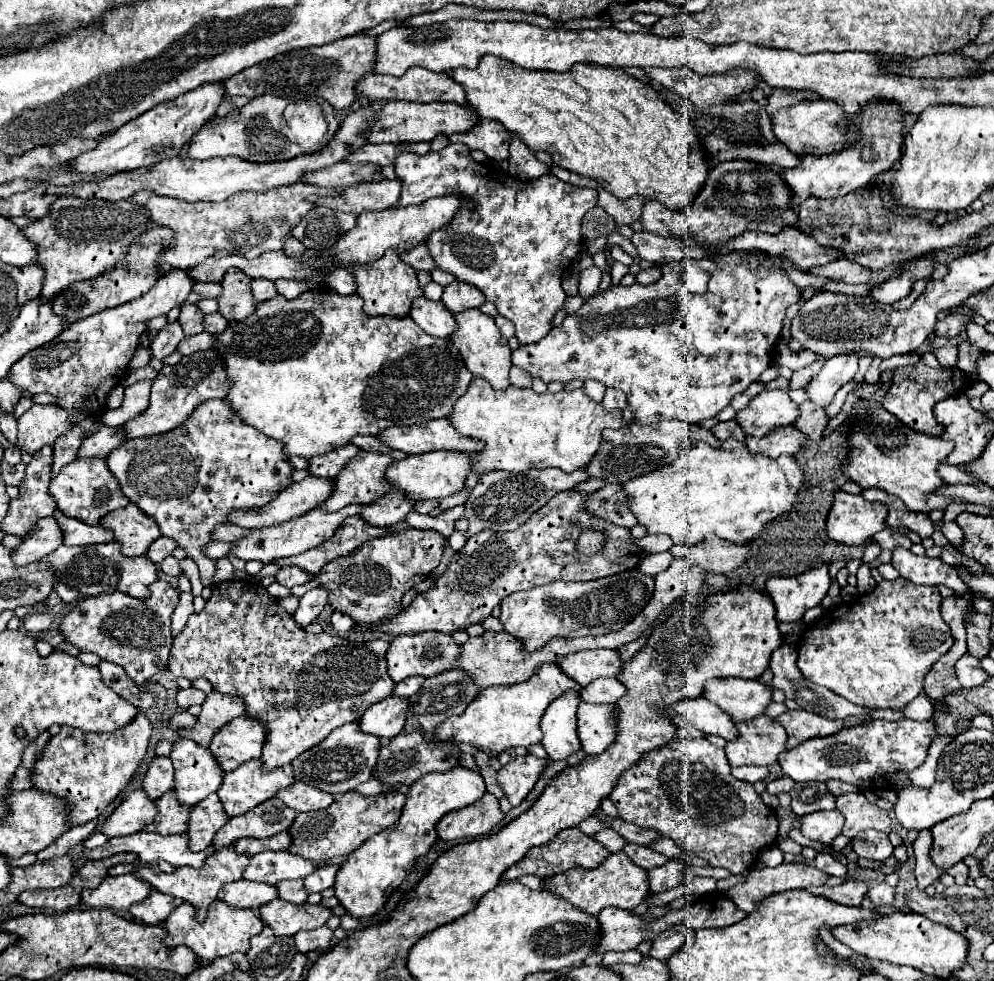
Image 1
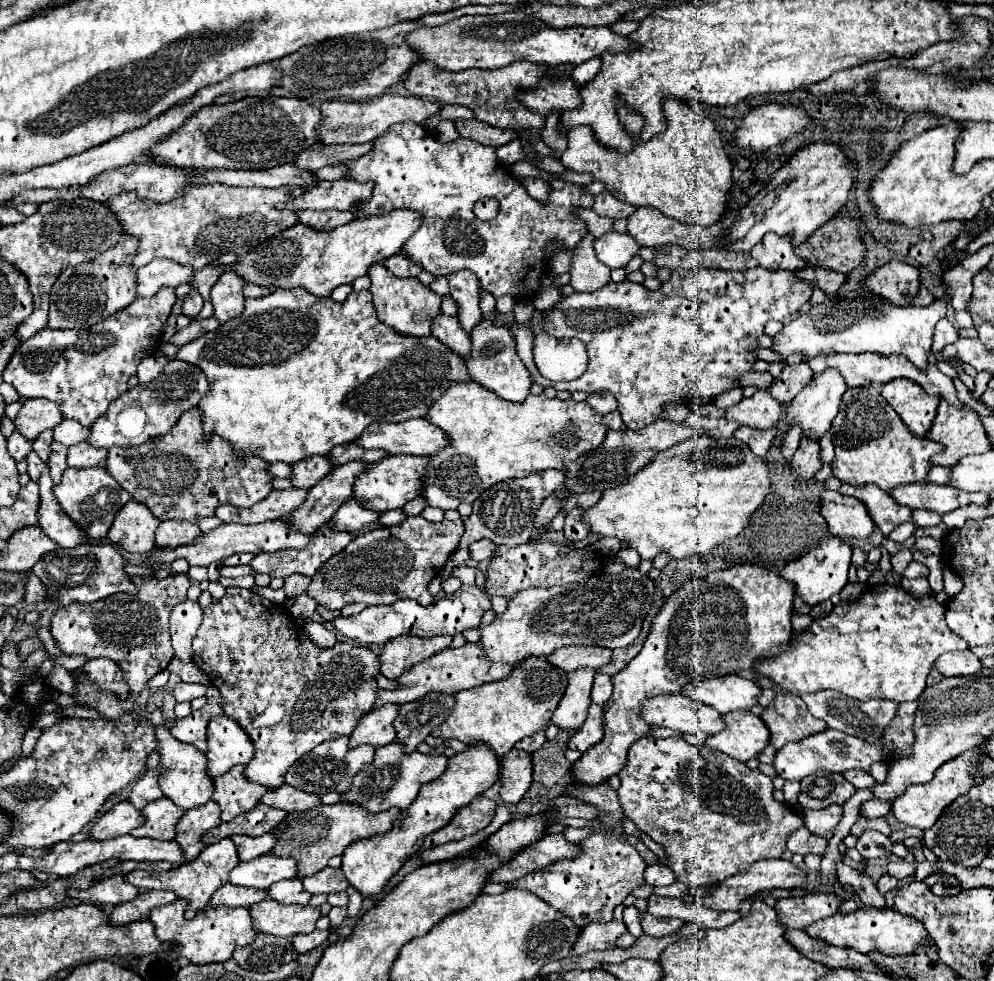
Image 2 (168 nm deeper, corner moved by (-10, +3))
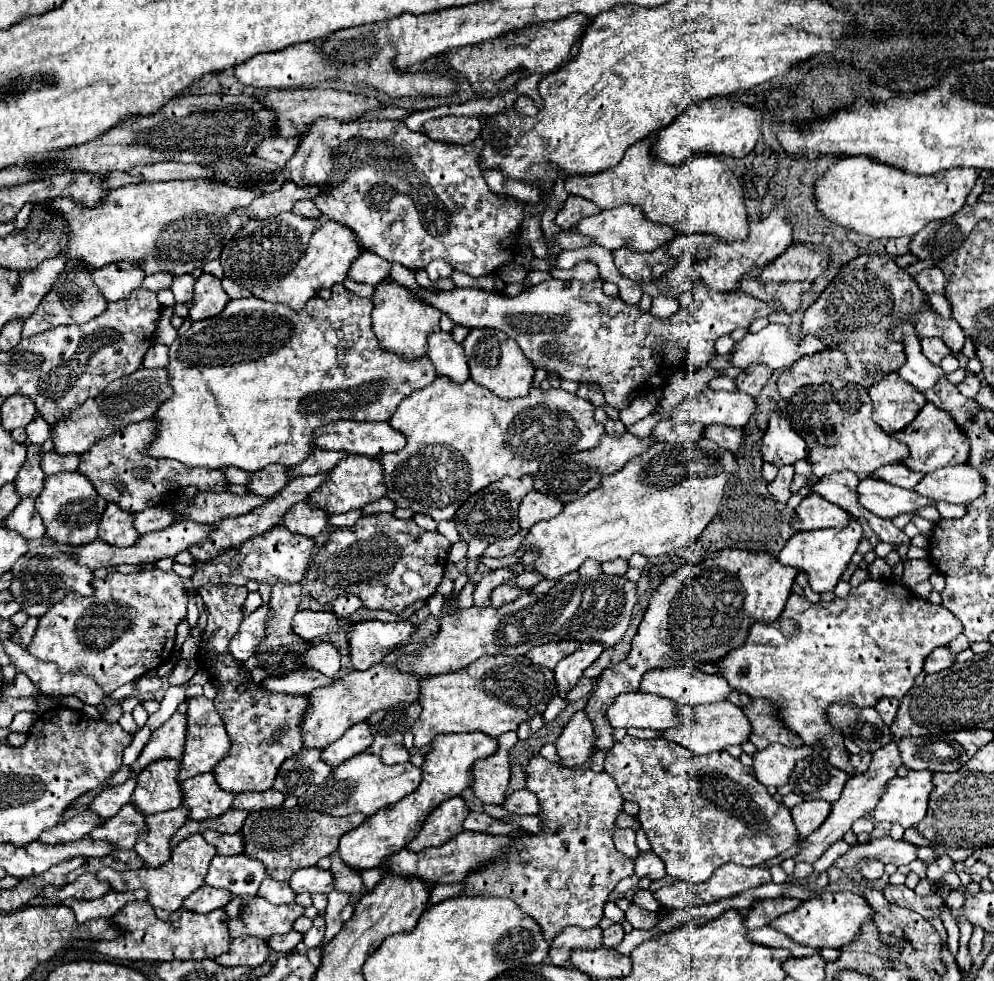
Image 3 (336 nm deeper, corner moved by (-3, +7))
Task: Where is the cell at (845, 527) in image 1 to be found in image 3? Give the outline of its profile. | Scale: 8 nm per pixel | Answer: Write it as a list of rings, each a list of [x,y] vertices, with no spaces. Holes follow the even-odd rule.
[[[815,492],[803,498],[803,502],[795,508],[797,518],[793,520],[793,528],[797,530],[819,530],[819,528],[845,528],[851,520],[851,514],[841,506],[827,502]]]

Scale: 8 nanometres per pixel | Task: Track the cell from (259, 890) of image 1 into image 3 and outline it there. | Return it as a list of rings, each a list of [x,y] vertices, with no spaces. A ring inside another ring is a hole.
[[[201,886],[197,892],[193,892],[193,896],[189,896],[185,900],[183,908],[207,914],[207,912],[213,912],[217,908],[227,906],[231,898],[233,898],[233,894],[229,890],[221,890],[221,888],[213,888],[213,886]]]

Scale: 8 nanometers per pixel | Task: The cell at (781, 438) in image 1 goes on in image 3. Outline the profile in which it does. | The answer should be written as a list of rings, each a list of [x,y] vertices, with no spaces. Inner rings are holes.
[[[713,424],[709,428],[705,428],[705,436],[715,440],[721,448],[727,448],[731,452],[737,452],[741,442],[743,442],[743,428],[733,428],[733,426],[725,426],[725,424]]]

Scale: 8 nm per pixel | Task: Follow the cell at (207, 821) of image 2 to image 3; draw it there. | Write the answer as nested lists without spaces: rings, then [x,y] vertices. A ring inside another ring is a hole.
[[[185,806],[173,808],[169,812],[151,814],[147,820],[149,834],[135,844],[135,852],[147,862],[147,866],[165,864],[173,852],[171,846],[173,832],[177,832],[187,820],[189,820],[189,808]]]

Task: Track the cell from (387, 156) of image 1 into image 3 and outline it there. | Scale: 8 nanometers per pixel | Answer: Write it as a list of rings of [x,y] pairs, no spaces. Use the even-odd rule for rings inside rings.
[[[277,138],[277,140],[265,140],[261,148],[257,148],[257,156],[263,160],[269,160],[277,164],[281,170],[285,170],[287,162],[291,160],[293,152],[299,148],[301,138]]]

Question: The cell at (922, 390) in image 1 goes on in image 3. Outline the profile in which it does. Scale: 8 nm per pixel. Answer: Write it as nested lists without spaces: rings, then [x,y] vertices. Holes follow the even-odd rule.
[[[891,372],[869,388],[873,400],[873,420],[889,434],[901,432],[927,402],[925,396],[909,382]]]

